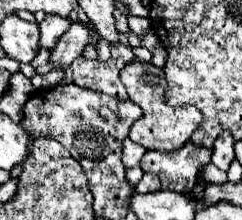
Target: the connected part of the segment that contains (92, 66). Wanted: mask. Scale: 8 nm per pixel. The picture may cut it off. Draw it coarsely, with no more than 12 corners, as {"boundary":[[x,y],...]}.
{"boundary":[[111,44],[107,62],[83,56],[73,62],[73,82],[119,100],[127,92],[119,72],[133,52]]}

